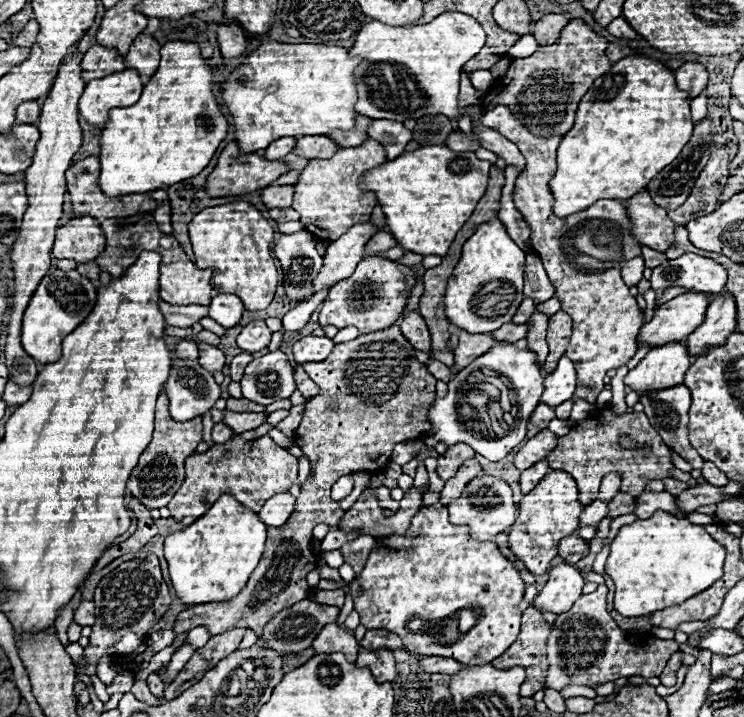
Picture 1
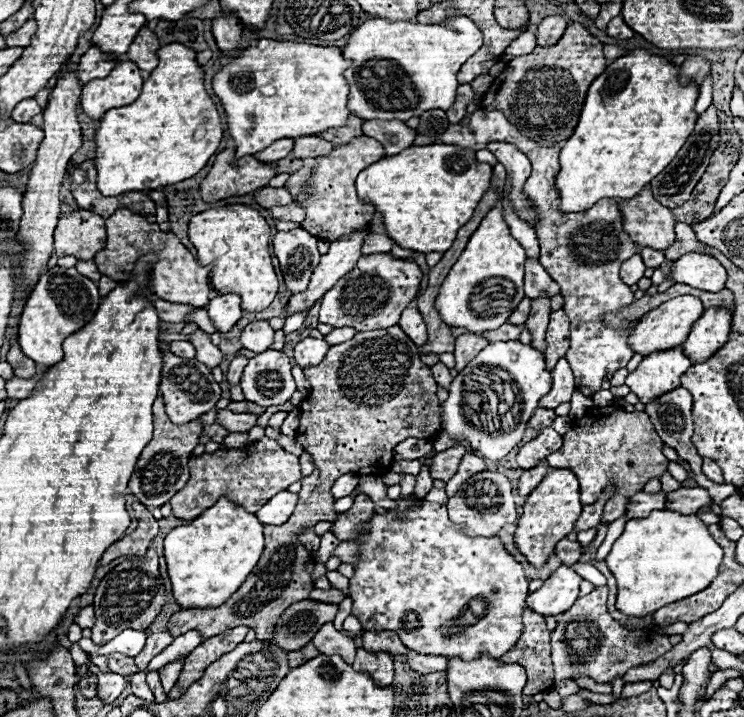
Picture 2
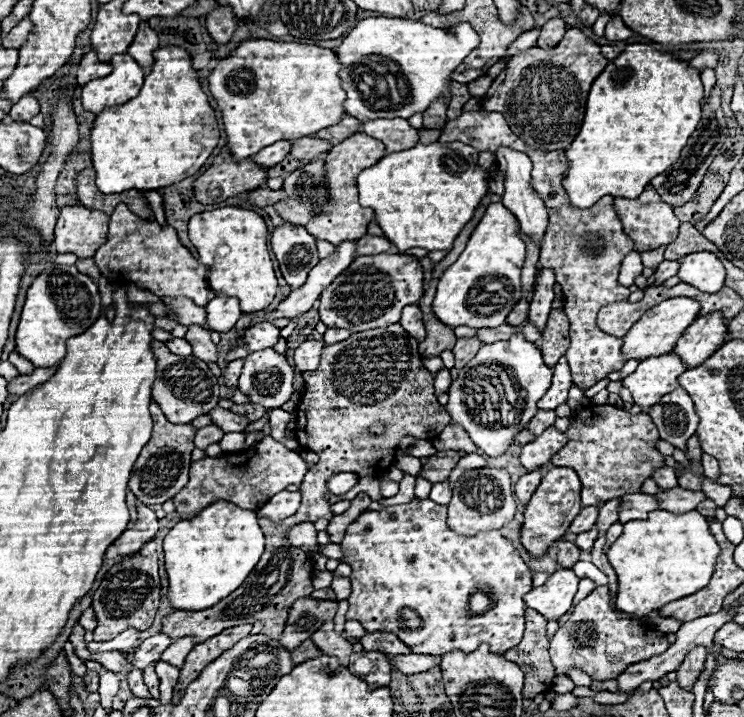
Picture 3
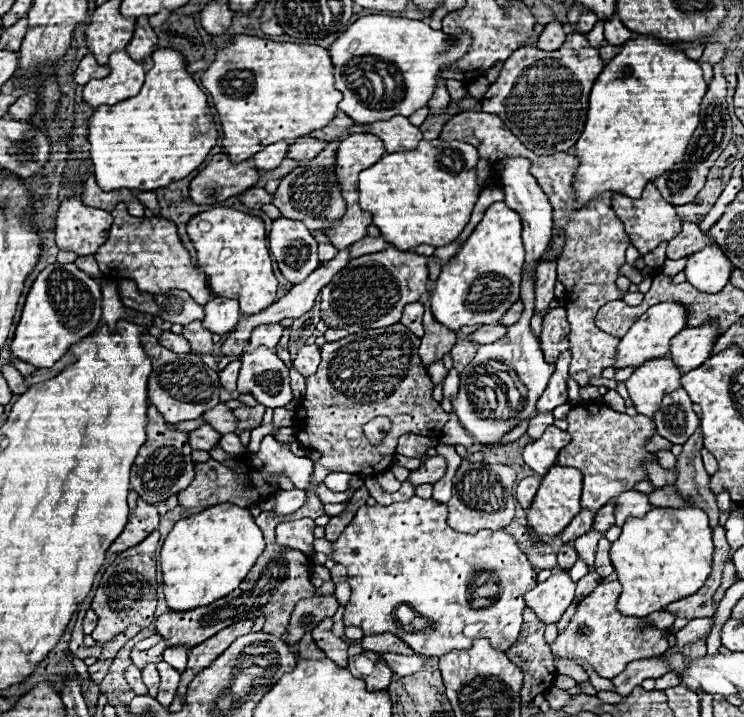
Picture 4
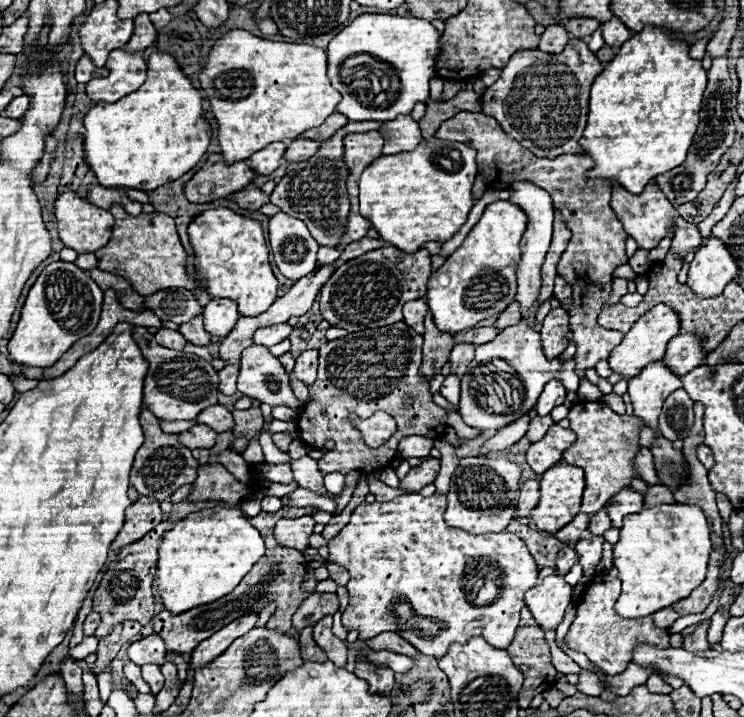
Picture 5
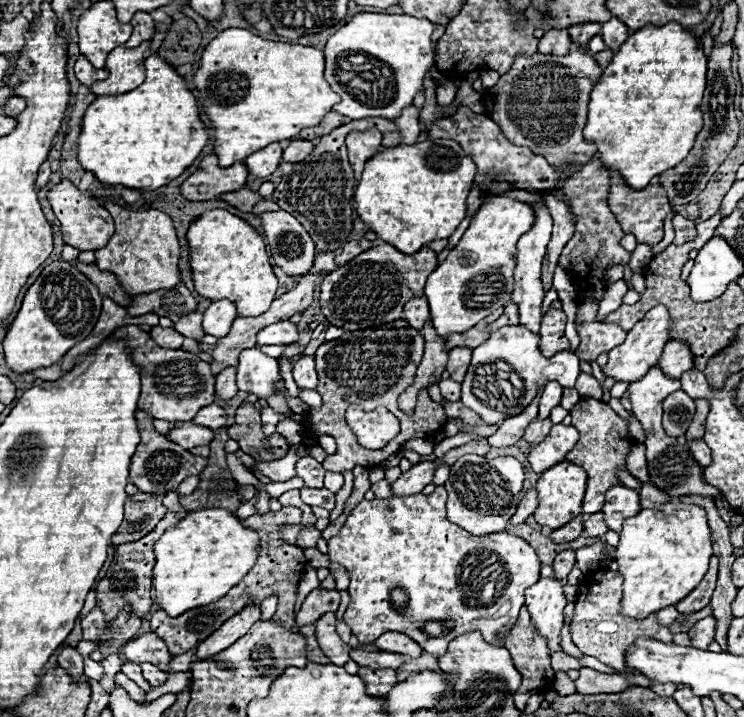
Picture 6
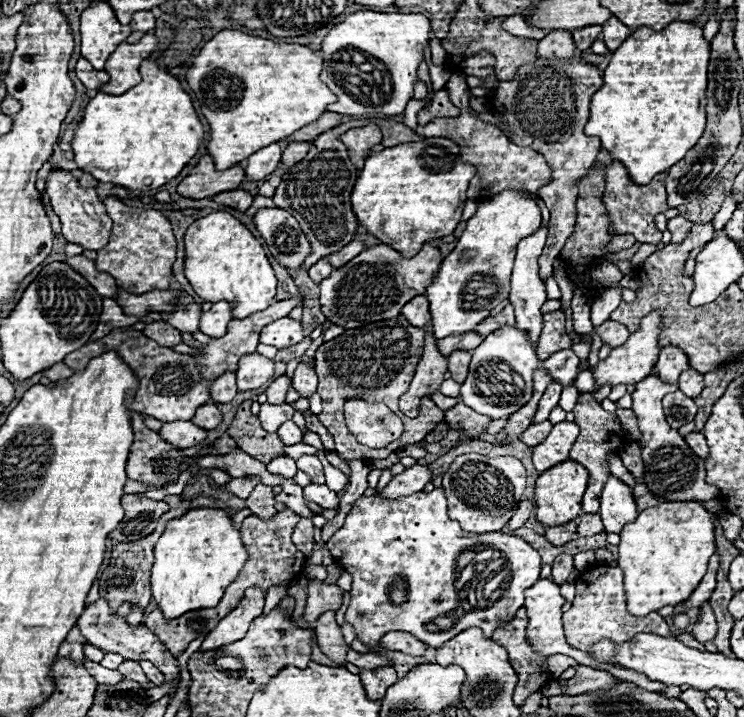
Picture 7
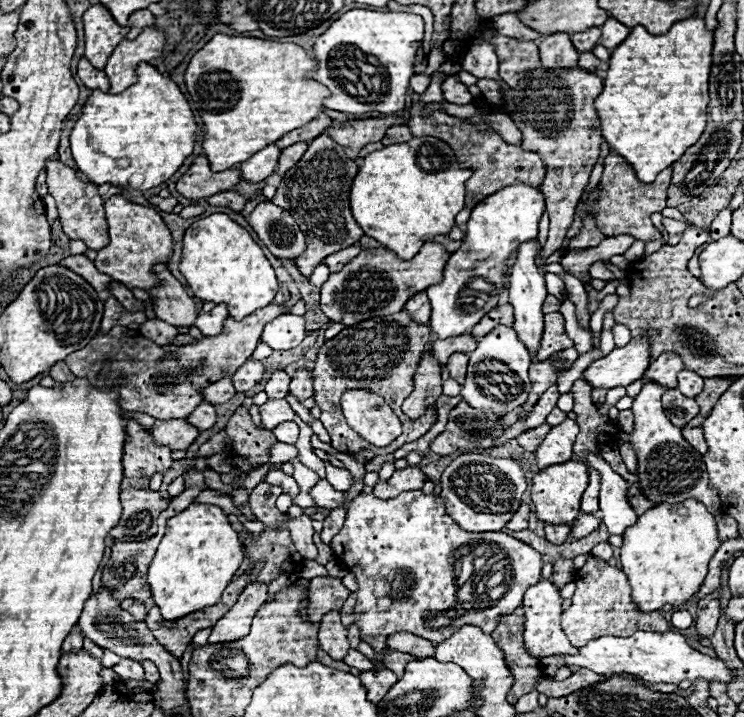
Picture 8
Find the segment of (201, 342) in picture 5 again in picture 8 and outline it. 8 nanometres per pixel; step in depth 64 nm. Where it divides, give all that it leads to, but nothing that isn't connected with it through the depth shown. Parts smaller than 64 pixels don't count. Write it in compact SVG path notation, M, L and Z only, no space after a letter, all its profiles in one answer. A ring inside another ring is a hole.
M162 264L156 266L156 274L162 280L162 286L150 290L150 296L156 298L154 314L164 322L170 322L172 326L194 326L198 308L194 300L188 296L186 288L180 282L176 282L170 270Z

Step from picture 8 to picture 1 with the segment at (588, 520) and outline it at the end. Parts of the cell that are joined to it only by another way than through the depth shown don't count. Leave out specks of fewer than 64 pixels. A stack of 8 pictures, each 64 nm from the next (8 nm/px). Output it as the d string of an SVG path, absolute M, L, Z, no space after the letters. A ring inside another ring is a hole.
M618 492L616 494L616 498L612 498L612 502L610 502L610 518L616 518L616 516L622 516L622 514L630 514L630 512L634 512L634 508L636 508L636 502L634 502L634 498L630 496L630 494L622 494L622 492Z

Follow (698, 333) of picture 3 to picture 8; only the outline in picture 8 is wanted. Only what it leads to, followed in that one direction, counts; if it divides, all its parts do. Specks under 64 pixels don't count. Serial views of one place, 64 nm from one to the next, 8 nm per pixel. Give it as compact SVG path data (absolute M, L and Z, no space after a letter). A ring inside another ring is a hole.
M662 352L646 370L644 378L654 378L654 382L662 382L662 386L676 388L676 376L684 370L684 362L680 354L674 352Z

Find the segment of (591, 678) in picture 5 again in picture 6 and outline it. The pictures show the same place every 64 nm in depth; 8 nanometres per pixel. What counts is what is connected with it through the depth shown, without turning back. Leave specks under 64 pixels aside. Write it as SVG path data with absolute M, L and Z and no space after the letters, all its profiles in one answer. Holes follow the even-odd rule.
M580 668L580 678L576 680L576 692L578 694L602 694L602 692L622 692L632 682L628 680L628 674L598 674L592 668Z

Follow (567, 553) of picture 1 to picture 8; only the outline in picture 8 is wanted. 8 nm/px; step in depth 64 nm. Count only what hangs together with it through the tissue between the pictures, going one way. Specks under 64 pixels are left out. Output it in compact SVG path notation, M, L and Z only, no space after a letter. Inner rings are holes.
M560 558L560 560L556 560L554 562L554 572L552 572L552 582L558 586L558 588L562 588L564 584L568 584L568 582L572 582L572 578L574 578L574 564L572 564L572 560L570 558Z

